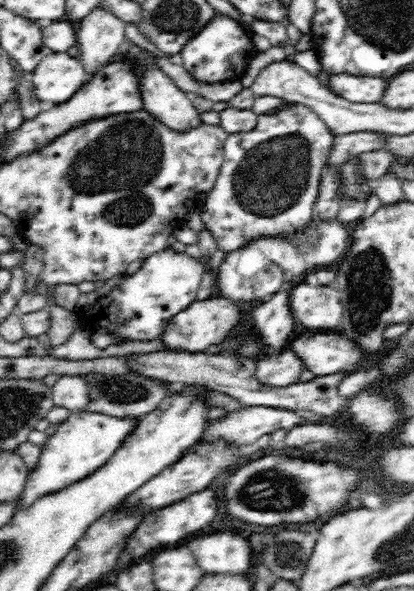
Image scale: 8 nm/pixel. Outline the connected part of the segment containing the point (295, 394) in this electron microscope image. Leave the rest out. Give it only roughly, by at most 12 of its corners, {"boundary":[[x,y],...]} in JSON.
{"boundary":[[233,353],[125,356],[130,373],[204,385],[242,404],[336,415],[350,374],[286,387],[254,378]]}

